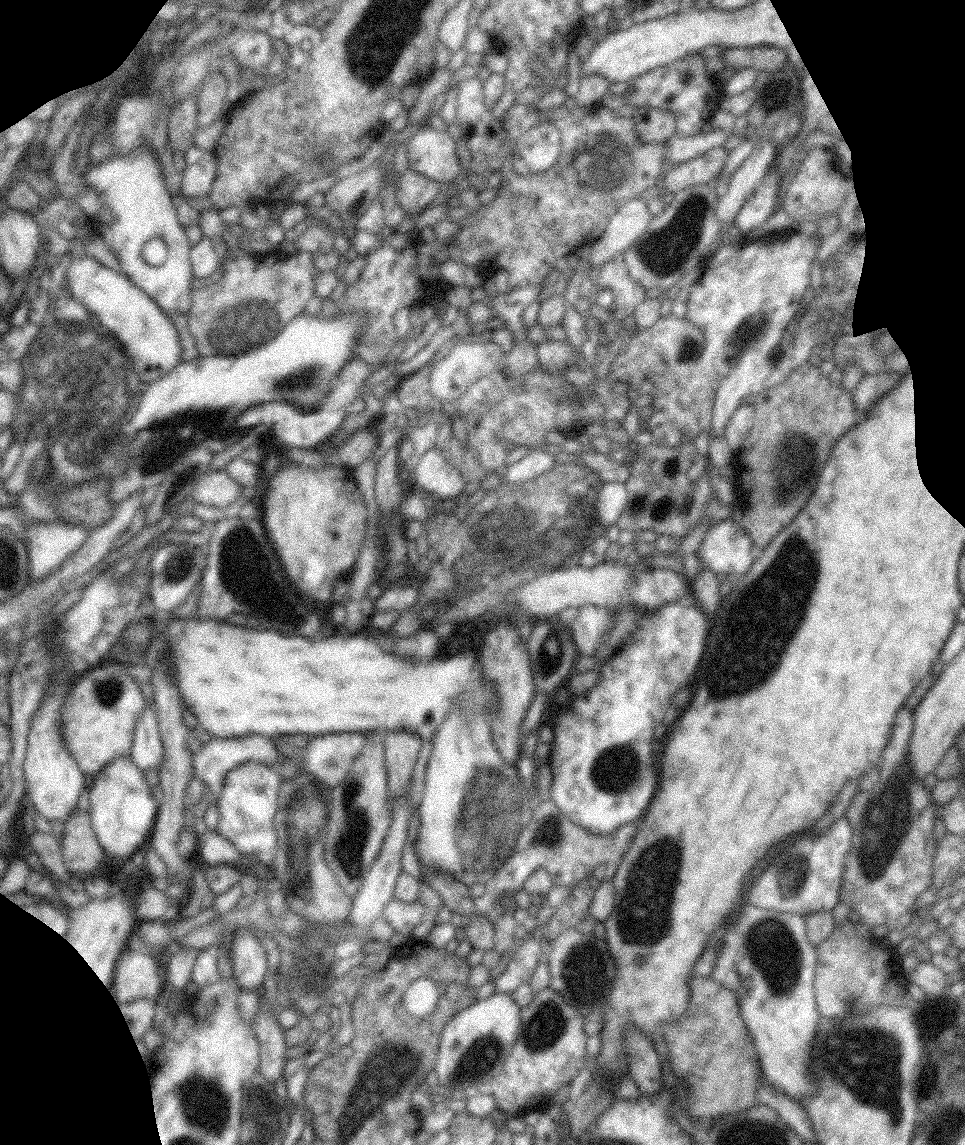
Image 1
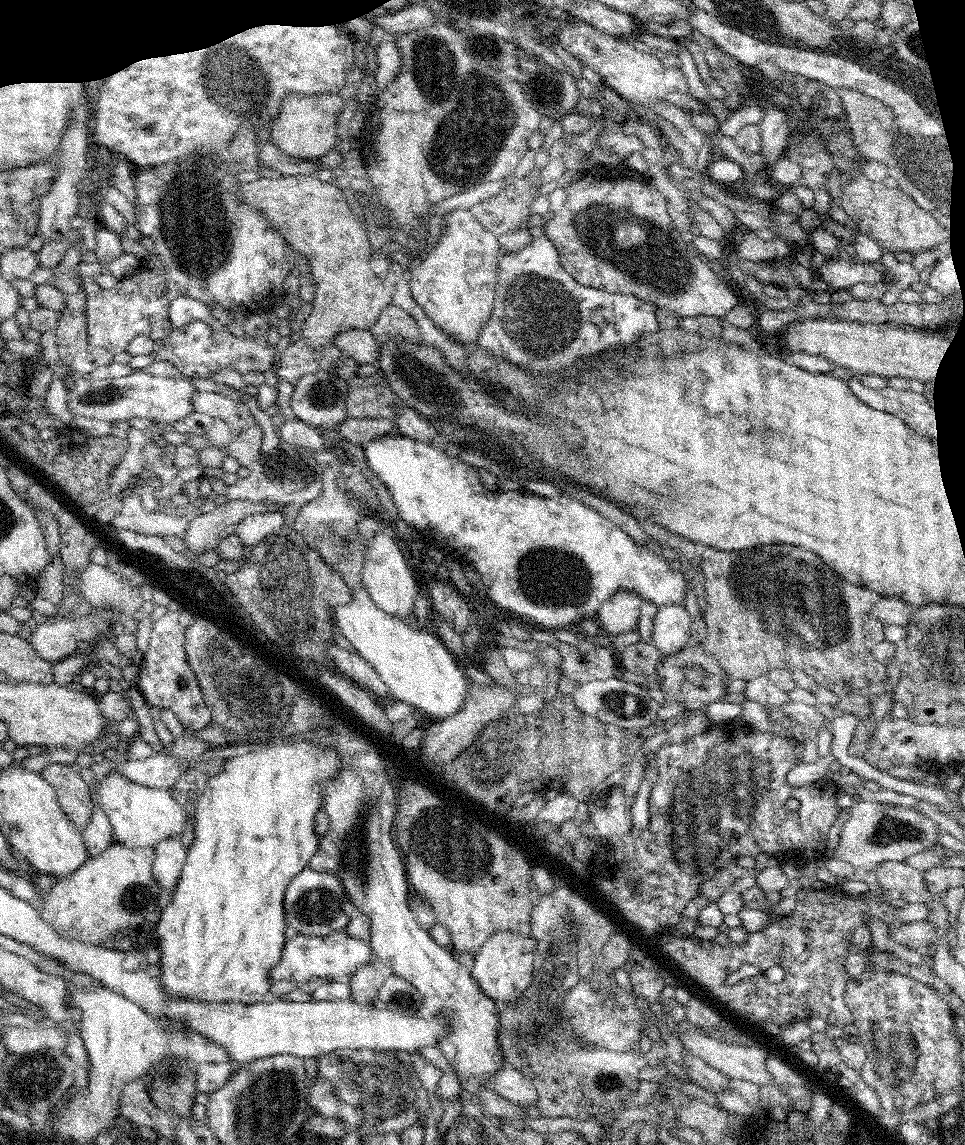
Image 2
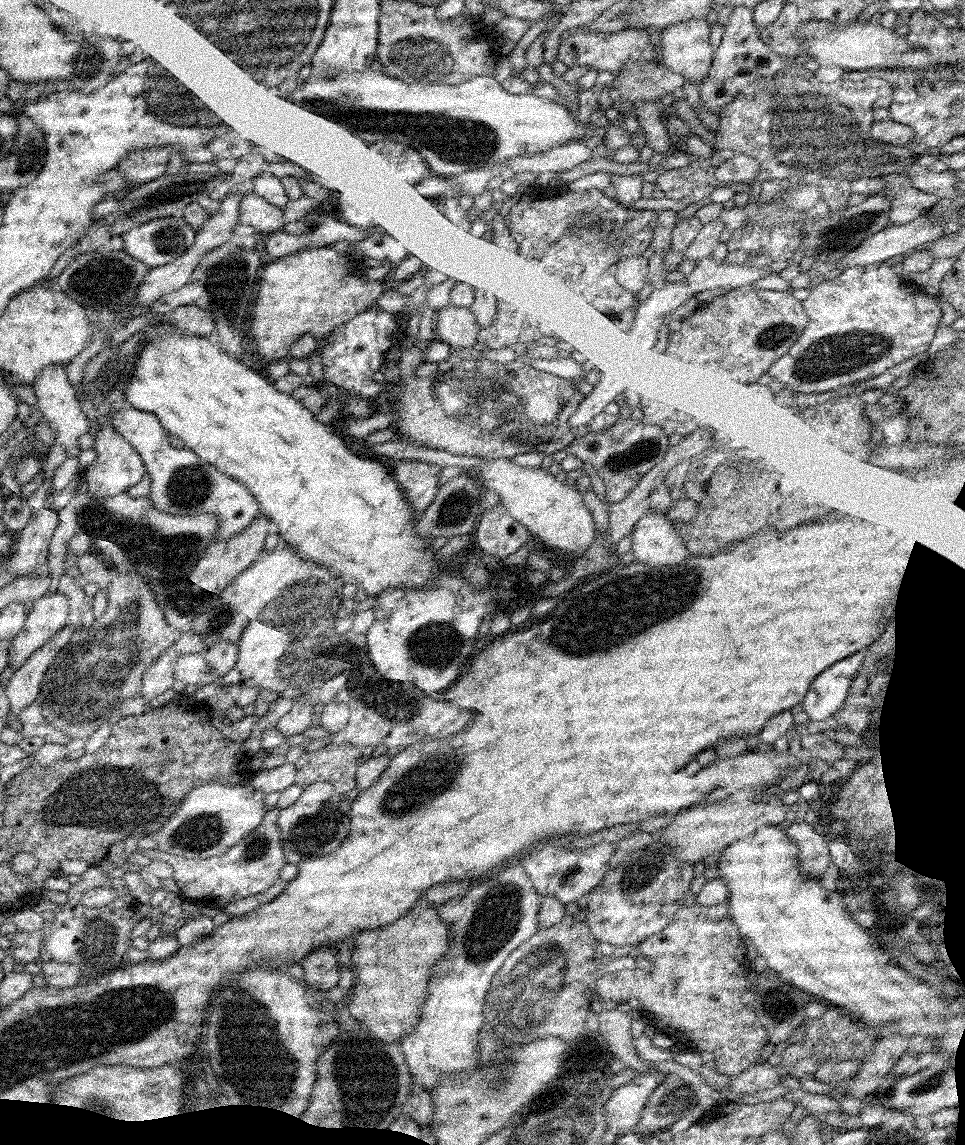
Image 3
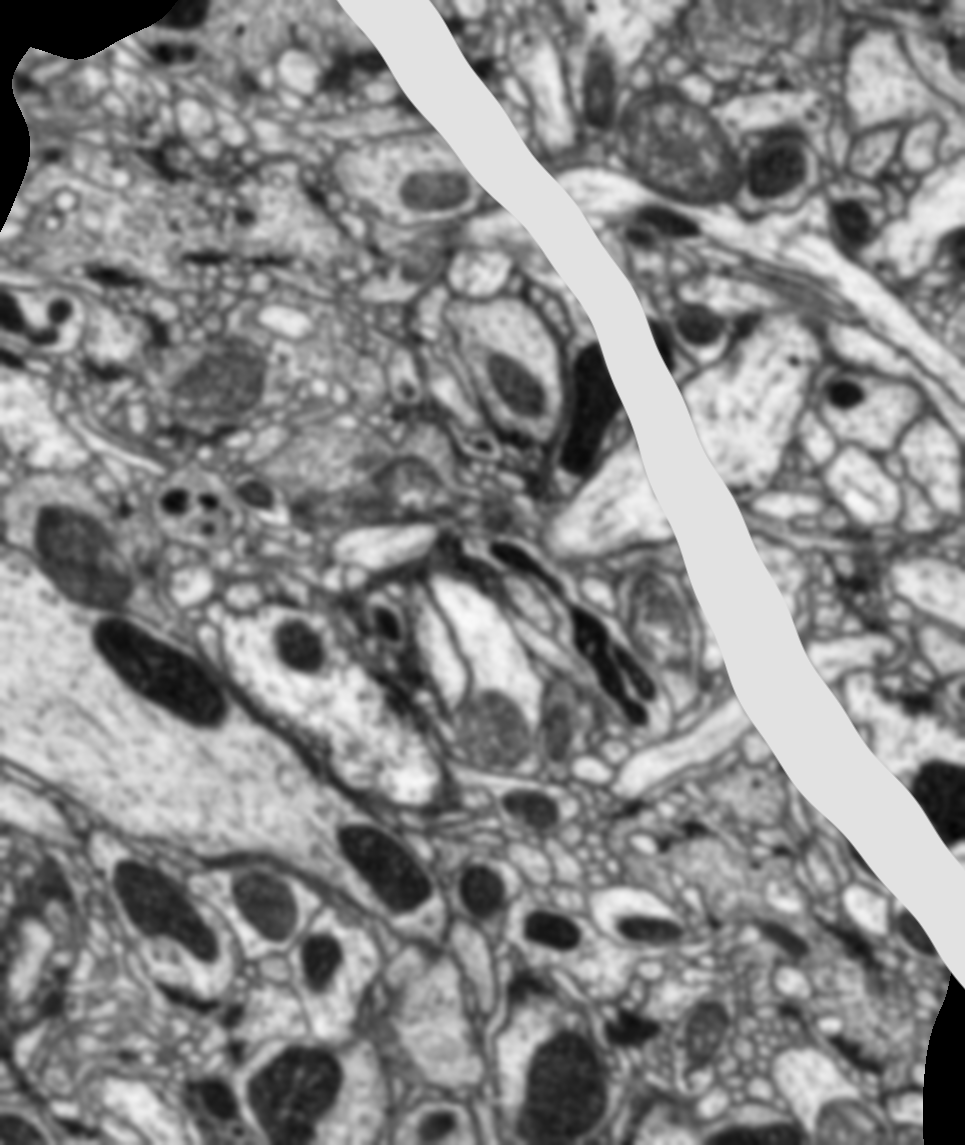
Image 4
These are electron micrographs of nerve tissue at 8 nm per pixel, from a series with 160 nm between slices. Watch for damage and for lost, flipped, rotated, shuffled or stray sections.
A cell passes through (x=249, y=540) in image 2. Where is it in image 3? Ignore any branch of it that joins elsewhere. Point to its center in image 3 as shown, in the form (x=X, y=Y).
(x=193, y=669)

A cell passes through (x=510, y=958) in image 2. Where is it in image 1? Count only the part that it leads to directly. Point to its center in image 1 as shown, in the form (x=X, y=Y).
(x=307, y=423)

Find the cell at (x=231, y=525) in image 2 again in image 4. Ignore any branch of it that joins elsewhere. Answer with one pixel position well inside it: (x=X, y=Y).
(x=822, y=660)

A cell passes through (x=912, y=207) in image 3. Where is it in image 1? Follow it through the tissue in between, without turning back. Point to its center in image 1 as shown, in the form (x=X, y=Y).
(x=703, y=169)

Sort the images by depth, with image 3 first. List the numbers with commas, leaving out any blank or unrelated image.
3, 1, 4, 2

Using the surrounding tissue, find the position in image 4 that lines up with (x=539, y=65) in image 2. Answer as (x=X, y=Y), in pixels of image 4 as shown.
(x=218, y=1129)

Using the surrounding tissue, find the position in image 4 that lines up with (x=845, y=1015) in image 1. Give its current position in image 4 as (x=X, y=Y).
(x=289, y=1057)

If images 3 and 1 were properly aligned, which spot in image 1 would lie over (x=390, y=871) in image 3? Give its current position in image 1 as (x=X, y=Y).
(x=667, y=977)

